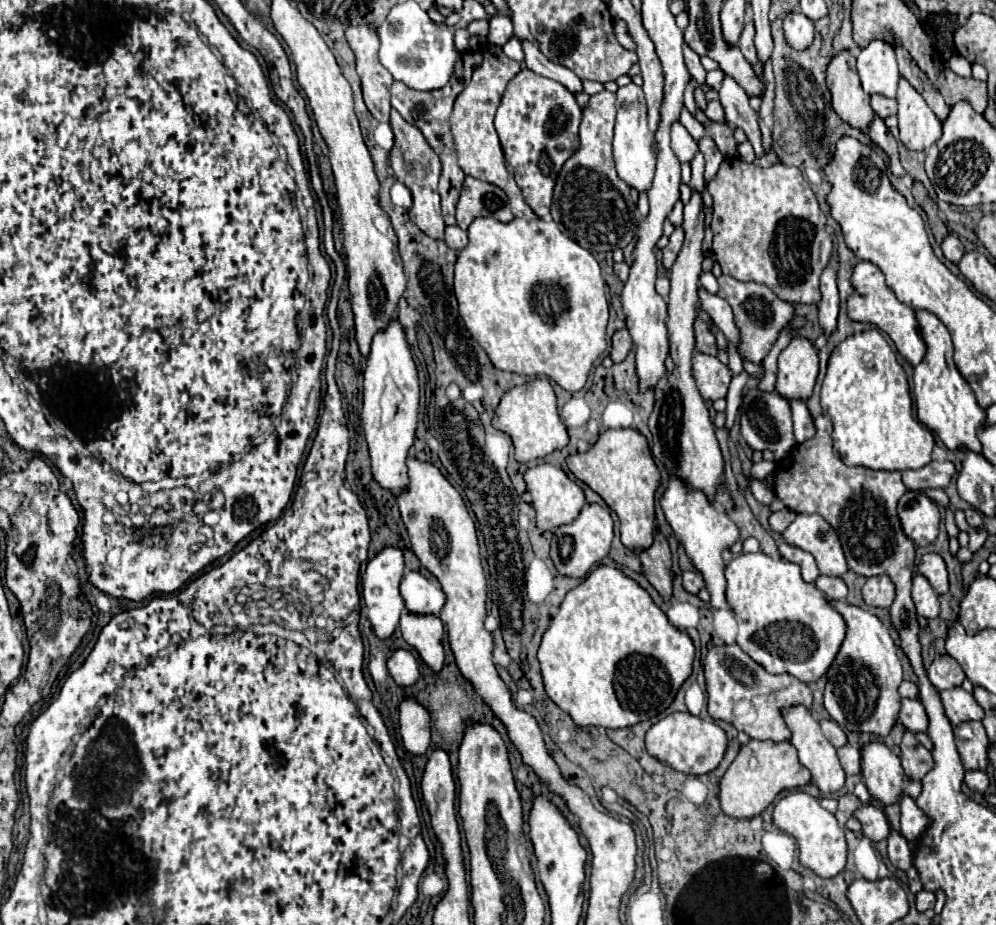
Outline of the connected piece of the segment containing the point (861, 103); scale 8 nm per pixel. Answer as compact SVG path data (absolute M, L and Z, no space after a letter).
M848 50L838 52L826 70L826 84L832 92L832 108L850 126L866 130L870 116L870 96L862 90L860 78L856 74L856 58Z

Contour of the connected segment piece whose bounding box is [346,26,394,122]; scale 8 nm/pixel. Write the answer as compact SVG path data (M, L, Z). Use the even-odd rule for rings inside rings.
M348 26L346 40L356 54L356 72L362 80L364 102L378 122L390 120L392 76L378 60L380 40L368 26Z

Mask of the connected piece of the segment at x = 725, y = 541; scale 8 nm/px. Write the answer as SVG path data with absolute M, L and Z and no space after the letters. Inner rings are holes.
M670 478L670 484L662 496L662 508L664 508L664 516L666 516L668 524L676 532L676 538L684 544L688 558L694 562L694 566L704 576L706 588L710 592L710 606L712 608L728 608L726 598L724 598L726 578L724 578L722 550L730 548L738 540L736 524L726 516L726 512L718 512L716 506L712 502L708 502L702 492L690 490L678 478Z

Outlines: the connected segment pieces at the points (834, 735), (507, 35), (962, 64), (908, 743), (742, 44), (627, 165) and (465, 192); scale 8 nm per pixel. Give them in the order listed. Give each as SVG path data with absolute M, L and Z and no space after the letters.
M822 720L820 726L822 726L824 736L828 738L828 742L830 742L834 748L842 748L842 746L848 744L844 730L842 730L834 720Z
M500 14L496 18L490 20L490 32L488 32L488 40L496 46L504 46L510 38L512 38L512 20L506 14Z
M952 56L952 58L948 60L948 64L950 64L950 70L956 72L958 76L962 76L962 78L970 78L970 76L972 76L970 62L968 62L964 56Z
M904 732L900 742L900 760L906 774L906 780L922 780L934 766L930 750L926 750L912 732Z
M752 22L746 24L746 28L744 28L742 36L740 36L738 48L740 48L740 52L744 54L744 58L754 66L758 58L756 58L756 48L754 48L754 26L752 26Z
M630 82L628 86L618 88L618 116L616 116L616 128L614 128L614 162L618 176L638 192L648 192L650 184L654 180L654 168L656 168L656 156L654 156L654 138L650 136L648 124L646 124L646 100L640 86Z
M466 176L460 200L456 204L456 220L462 230L468 230L468 226L476 218L486 218L486 216L500 216L498 220L508 222L512 220L508 206L508 196L494 184L482 182L478 178Z

